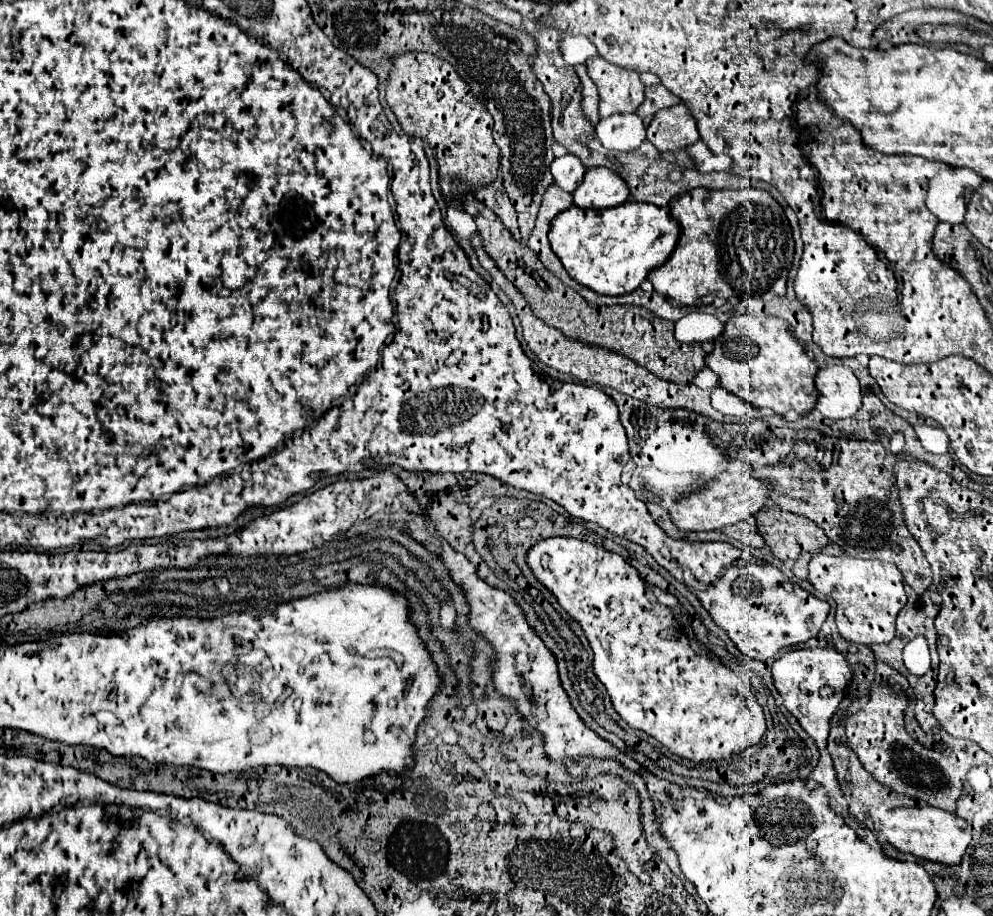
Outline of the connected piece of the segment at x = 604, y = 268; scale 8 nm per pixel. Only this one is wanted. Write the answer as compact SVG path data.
M627 201L605 213L585 213L585 209L577 209L575 205L561 211L551 221L549 241L577 283L601 295L623 295L635 291L651 269L667 261L677 245L679 233L681 227L669 209Z

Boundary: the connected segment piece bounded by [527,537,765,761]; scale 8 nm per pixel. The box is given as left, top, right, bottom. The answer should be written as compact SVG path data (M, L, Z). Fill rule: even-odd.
M551 537L551 539L543 539L539 541L527 555L527 563L529 567L533 569L535 577L549 589L553 591L553 595L557 597L557 601L561 603L561 607L575 619L579 621L579 625L583 627L589 643L591 643L591 649L595 653L595 663L593 663L593 669L595 669L595 675L599 677L599 681L607 687L607 693L611 697L611 703L613 707L617 709L617 713L621 715L623 721L627 721L633 729L639 729L639 731L645 731L647 735L655 737L661 745L665 745L671 753L679 755L679 757L685 757L685 759L691 759L691 761L713 761L713 759L725 759L725 757L731 757L733 753L741 753L745 751L747 747L751 745L757 745L761 735L765 733L765 717L763 717L763 709L759 707L755 695L749 691L749 687L731 671L727 669L721 661L717 661L715 657L709 657L707 653L701 653L697 651L689 639L687 639L687 645L685 645L685 639L683 639L683 633L679 631L677 623L675 623L675 615L673 615L673 609L671 607L677 607L679 601L677 597L661 591L655 593L655 589L649 585L645 587L645 581L639 577L637 569L633 569L631 563L627 563L621 555L613 553L613 551L607 551L603 547L597 547L589 541L583 541L583 539L569 539L569 537Z

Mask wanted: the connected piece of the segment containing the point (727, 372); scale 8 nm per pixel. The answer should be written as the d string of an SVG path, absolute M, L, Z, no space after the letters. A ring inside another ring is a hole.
M751 313L731 317L725 323L721 337L717 337L717 341L713 341L713 351L707 355L707 367L711 367L711 371L717 373L719 383L727 391L739 395L741 399L745 399L747 403L751 403L759 409L771 409L773 413L779 413L779 415L789 413L789 411L807 413L817 403L817 387L815 387L817 365L807 355L803 345L791 335L789 323L781 317L751 315Z

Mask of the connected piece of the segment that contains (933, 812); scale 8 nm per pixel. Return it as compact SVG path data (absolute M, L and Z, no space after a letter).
M897 807L887 811L885 821L881 823L881 833L889 845L901 853L911 853L925 861L957 865L971 841L971 825L955 813L937 809L937 807Z

